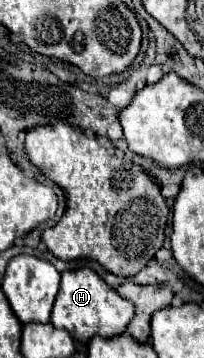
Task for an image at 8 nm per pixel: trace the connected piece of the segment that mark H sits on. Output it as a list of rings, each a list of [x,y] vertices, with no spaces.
[[[85,266],[61,272],[61,286],[51,310],[51,324],[55,324],[55,328],[67,328],[77,342],[87,342],[95,334],[111,338],[125,332],[133,312],[135,308],[127,298],[121,298],[95,270]]]

